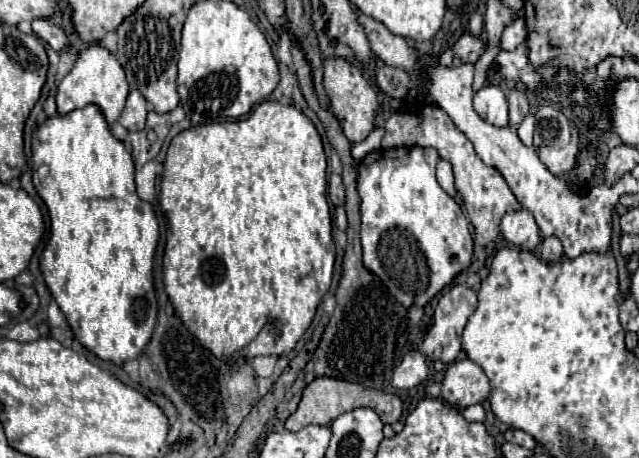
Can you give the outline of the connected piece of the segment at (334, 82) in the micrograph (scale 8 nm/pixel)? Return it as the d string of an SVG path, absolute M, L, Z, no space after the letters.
M326 58L324 60L324 88L330 94L330 104L334 114L338 116L342 130L350 142L362 142L374 130L374 118L380 108L378 94L370 86L370 82L362 76L360 68L342 60L342 58Z

